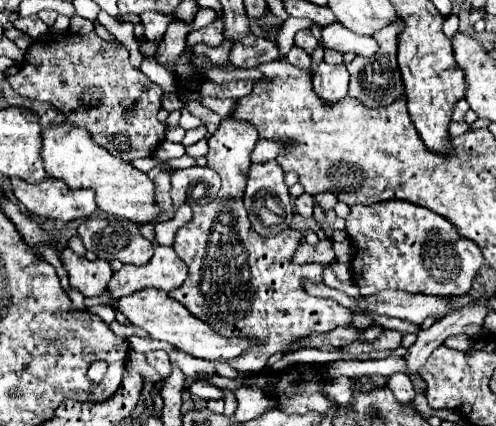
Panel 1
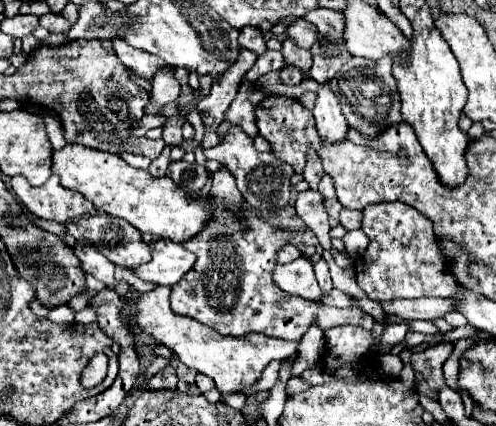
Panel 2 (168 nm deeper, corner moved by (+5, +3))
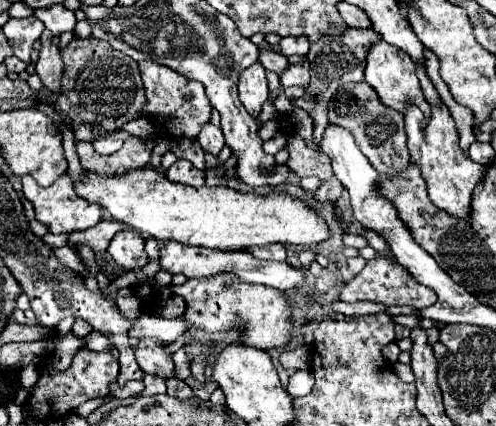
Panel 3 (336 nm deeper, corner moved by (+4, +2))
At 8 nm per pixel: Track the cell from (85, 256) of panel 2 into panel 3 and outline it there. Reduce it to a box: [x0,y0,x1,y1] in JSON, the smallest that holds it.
[68,220,124,254]

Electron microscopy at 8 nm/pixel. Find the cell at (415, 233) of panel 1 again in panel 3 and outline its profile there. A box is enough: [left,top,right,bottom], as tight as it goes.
[340,256,436,310]

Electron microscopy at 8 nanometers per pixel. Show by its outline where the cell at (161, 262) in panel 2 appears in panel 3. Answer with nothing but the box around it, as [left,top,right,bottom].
[160,242,304,290]

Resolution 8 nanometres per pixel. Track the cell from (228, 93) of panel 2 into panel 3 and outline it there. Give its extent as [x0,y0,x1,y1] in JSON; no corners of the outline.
[198,124,224,156]

